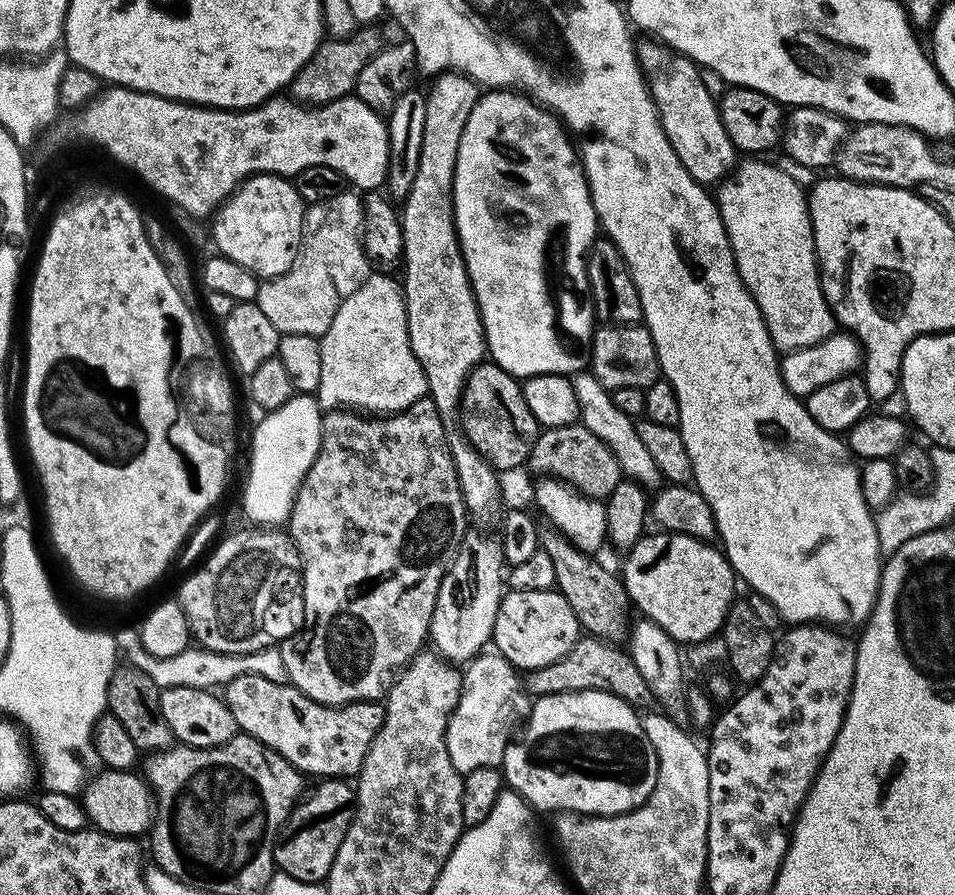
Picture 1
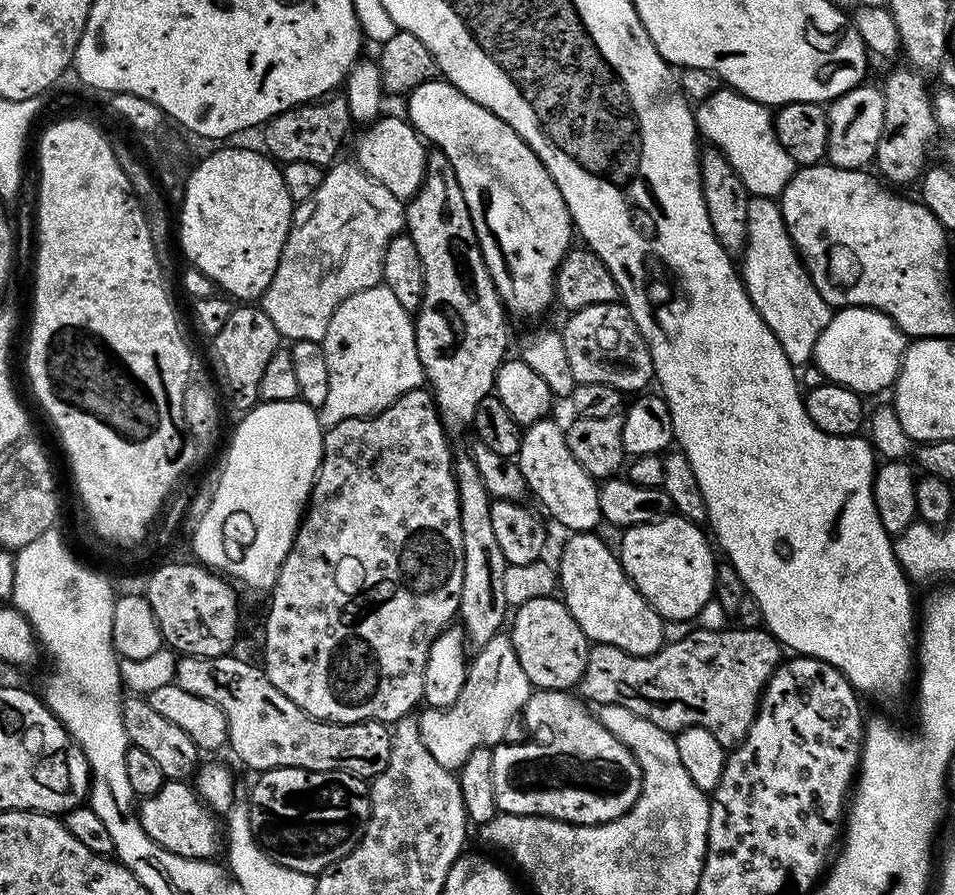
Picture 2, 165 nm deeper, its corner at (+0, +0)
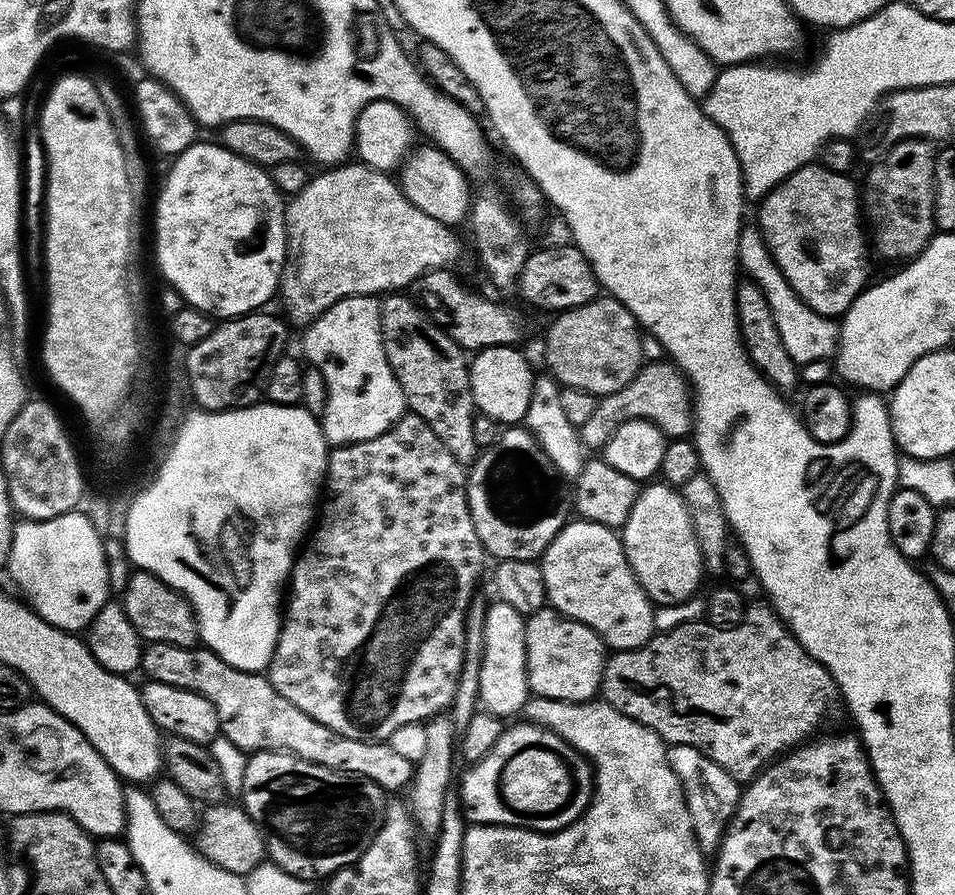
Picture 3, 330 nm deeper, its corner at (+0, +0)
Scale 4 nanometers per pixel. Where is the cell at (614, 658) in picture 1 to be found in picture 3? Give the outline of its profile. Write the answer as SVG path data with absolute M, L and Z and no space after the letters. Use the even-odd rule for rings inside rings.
M767 602L749 603L744 610L744 621L729 628L719 628L709 624L705 619L686 621L684 624L676 625L673 629L668 629L665 632L657 631L640 648L613 651L604 662L599 695L602 697L603 703L614 706L614 710L626 714L626 718L634 718L634 722L657 732L665 745L681 744L702 750L702 754L706 754L706 758L718 762L718 766L722 766L722 770L726 770L726 774L730 774L730 778L734 778L737 782L751 782L773 760L813 739L821 731L820 723L823 722L824 715L835 706L836 700L838 704L836 679L829 674L828 667L814 659L802 647L798 638L792 636L792 631L784 625L779 614Z

